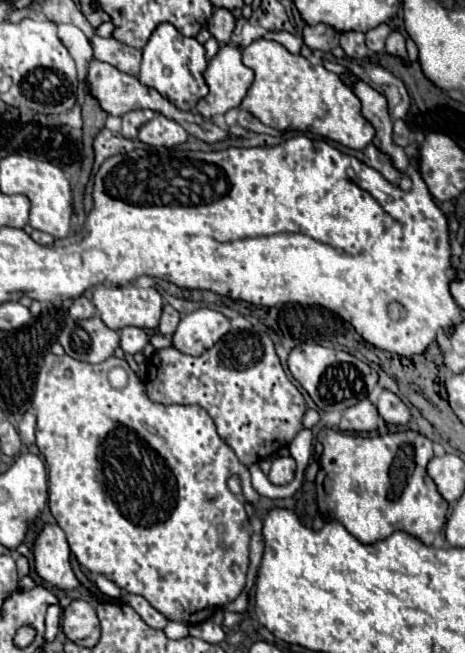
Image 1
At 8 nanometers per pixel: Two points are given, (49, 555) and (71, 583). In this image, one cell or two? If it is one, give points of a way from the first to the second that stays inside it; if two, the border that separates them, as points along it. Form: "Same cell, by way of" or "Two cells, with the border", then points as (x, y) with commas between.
Same cell, by way of (58, 579), (62, 583)

